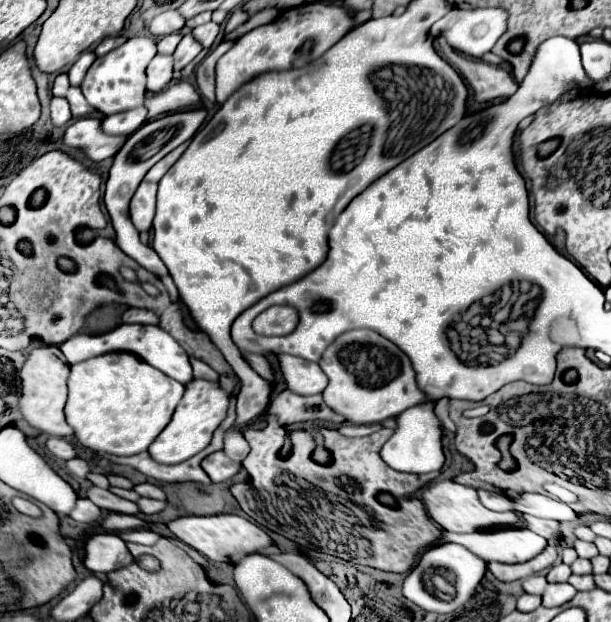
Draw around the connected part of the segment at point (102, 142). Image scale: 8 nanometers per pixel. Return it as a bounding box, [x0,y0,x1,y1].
[63,118,127,162]

